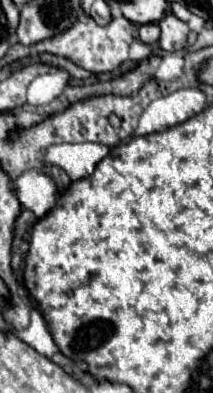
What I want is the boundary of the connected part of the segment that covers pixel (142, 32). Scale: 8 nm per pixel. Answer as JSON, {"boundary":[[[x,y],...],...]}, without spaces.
{"boundary":[[[149,23],[149,25],[141,25],[139,27],[139,39],[147,45],[155,45],[159,41],[159,25],[157,23]]]}

